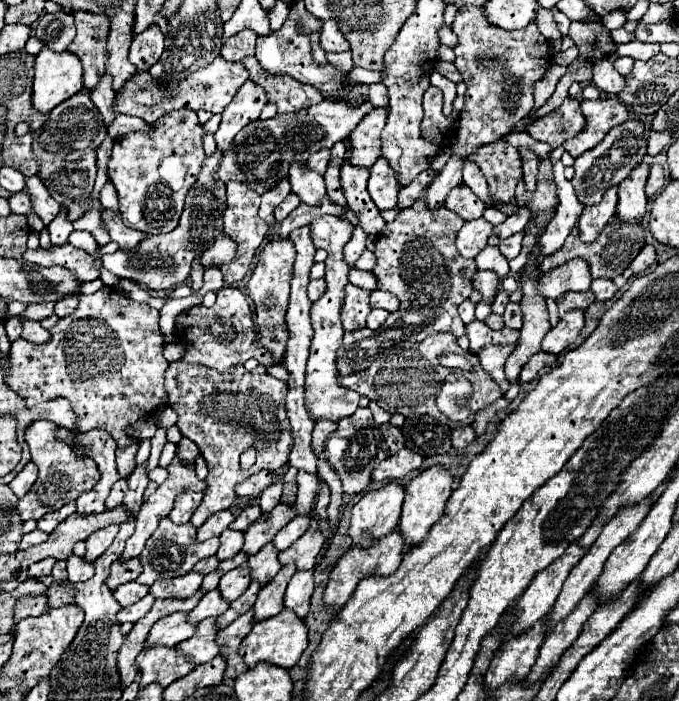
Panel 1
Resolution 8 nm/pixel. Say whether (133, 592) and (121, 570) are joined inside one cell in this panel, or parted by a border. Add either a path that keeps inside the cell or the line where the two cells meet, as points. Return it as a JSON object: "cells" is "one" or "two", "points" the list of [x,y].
{"cells":"two","points":[[113,592],[114,589],[116,589],[116,587],[119,587],[124,583],[129,583],[130,581],[136,580]]}

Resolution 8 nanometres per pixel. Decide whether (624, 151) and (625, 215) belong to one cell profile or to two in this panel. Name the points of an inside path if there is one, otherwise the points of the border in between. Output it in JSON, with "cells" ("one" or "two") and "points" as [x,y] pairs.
{"cells":"two","points":[[618,186],[628,177],[634,167],[643,163]]}

